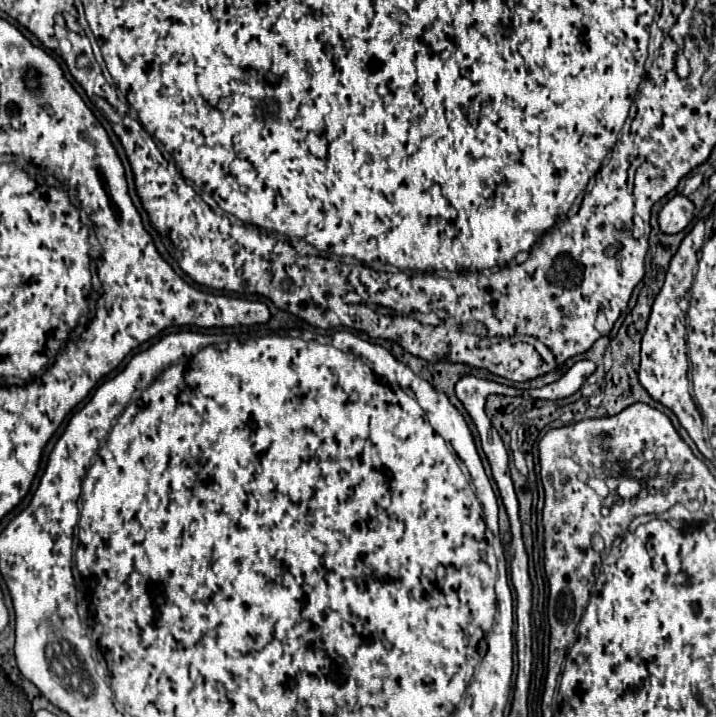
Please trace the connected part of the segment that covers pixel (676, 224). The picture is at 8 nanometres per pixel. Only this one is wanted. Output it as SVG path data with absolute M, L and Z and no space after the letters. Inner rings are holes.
M683 195L673 197L671 201L667 201L663 205L663 209L659 213L661 233L673 235L673 233L683 231L687 227L687 223L693 219L693 213L695 213L695 207L687 197L683 197Z

